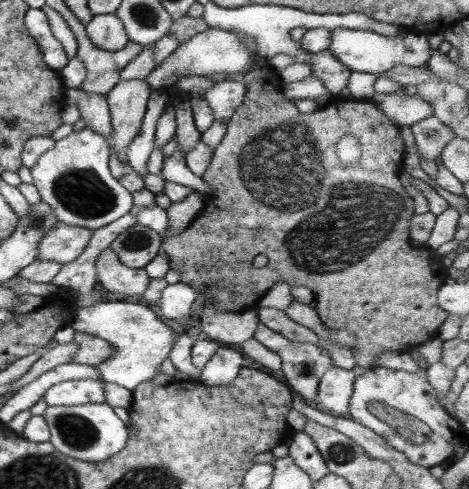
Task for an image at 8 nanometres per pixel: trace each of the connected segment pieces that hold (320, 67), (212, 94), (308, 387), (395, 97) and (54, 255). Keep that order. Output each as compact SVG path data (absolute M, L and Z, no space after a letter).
M328 49L314 53L309 66L313 70L313 75L317 76L331 92L331 98L341 94L353 71L342 64Z
M218 81L203 96L210 105L216 122L227 126L232 115L244 102L246 87L240 81Z
M260 322L256 326L253 338L281 357L281 370L282 374L284 374L284 380L288 382L288 388L300 394L309 404L316 405L319 380L330 369L330 366L334 366L331 364L328 352L316 344L290 341L282 334L270 330L268 326Z
M374 93L369 99L379 107L400 127L412 126L433 115L433 108L419 96L395 93Z
M65 222L44 233L38 243L37 258L67 263L78 258L90 240L92 230L80 226L72 226Z

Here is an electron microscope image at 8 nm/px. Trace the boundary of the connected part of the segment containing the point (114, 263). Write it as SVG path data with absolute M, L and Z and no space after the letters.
M106 247L96 259L98 287L104 292L110 291L114 294L124 296L140 296L149 285L149 276L144 270L128 268L120 262L115 250Z

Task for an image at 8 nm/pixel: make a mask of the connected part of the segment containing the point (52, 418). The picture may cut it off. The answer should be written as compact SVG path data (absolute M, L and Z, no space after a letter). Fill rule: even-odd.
M89 403L76 406L50 406L43 414L51 434L50 442L65 456L86 463L102 463L114 457L125 446L129 428L112 407L105 403Z

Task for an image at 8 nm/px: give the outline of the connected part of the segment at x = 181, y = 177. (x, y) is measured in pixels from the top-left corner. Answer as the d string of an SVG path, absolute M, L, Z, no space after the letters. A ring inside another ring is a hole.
M180 147L171 156L164 159L161 174L166 182L175 182L187 186L190 190L198 191L200 194L209 195L213 188L202 177L194 174L185 161L185 154Z

